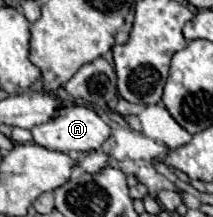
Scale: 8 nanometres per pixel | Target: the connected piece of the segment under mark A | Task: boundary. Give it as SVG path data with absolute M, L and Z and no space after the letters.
M72 104L72 106L58 108L58 112L46 124L34 126L32 128L32 136L34 136L34 142L38 146L44 146L48 150L60 150L60 152L92 150L92 148L96 150L110 136L110 128L108 128L108 124L94 110L90 110L86 106Z

